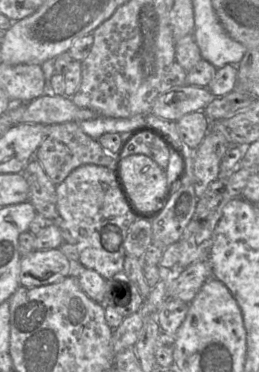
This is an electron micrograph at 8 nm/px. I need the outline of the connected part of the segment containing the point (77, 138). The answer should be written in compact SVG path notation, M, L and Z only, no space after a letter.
M75 121L47 126L47 135L38 147L34 158L42 165L51 181L58 185L76 168L85 164L95 164L111 169L114 155L108 153L99 143L87 135Z

